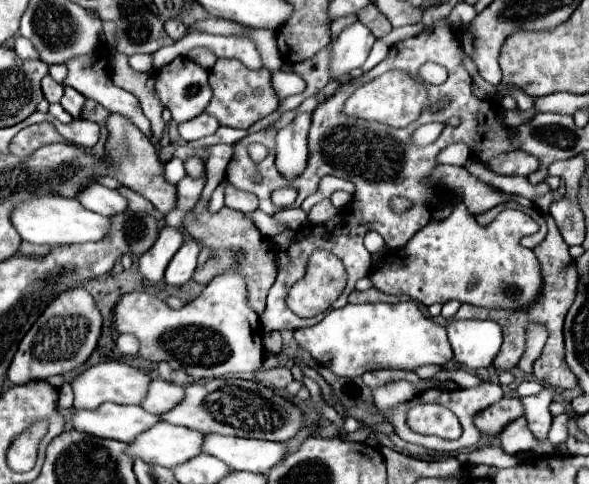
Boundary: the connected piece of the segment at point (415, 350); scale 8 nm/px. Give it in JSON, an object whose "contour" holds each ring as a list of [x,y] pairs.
{"contour":[[[415,301],[407,303],[363,303],[333,309],[313,327],[295,331],[297,343],[309,351],[319,365],[331,369],[335,375],[359,377],[361,367],[371,369],[407,369],[421,365],[445,365],[453,357],[447,329],[423,317]]]}

